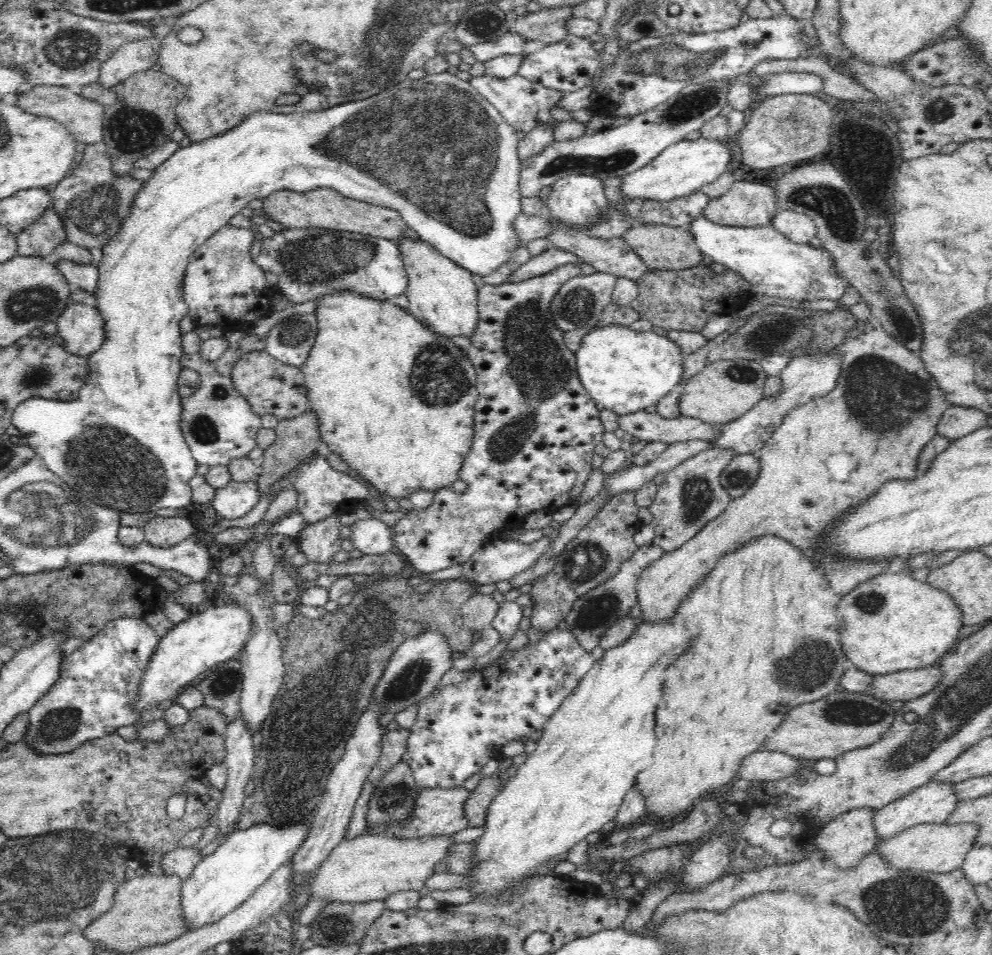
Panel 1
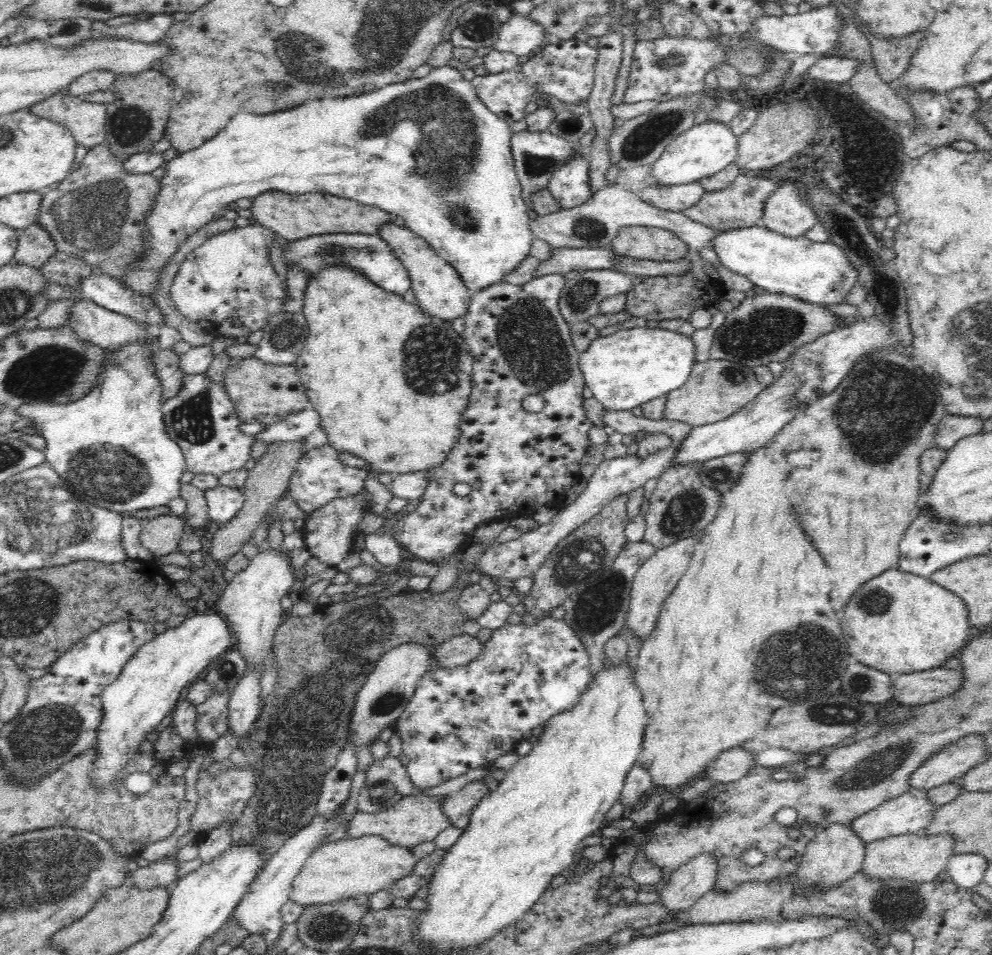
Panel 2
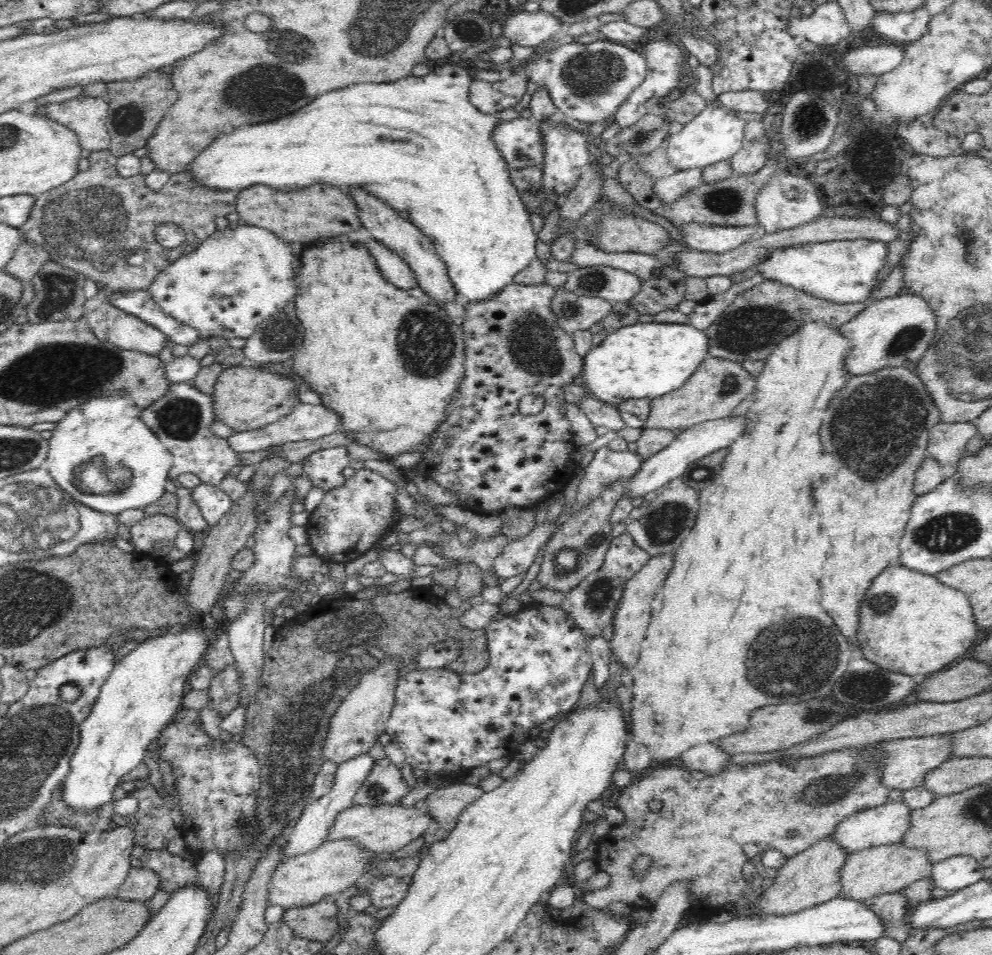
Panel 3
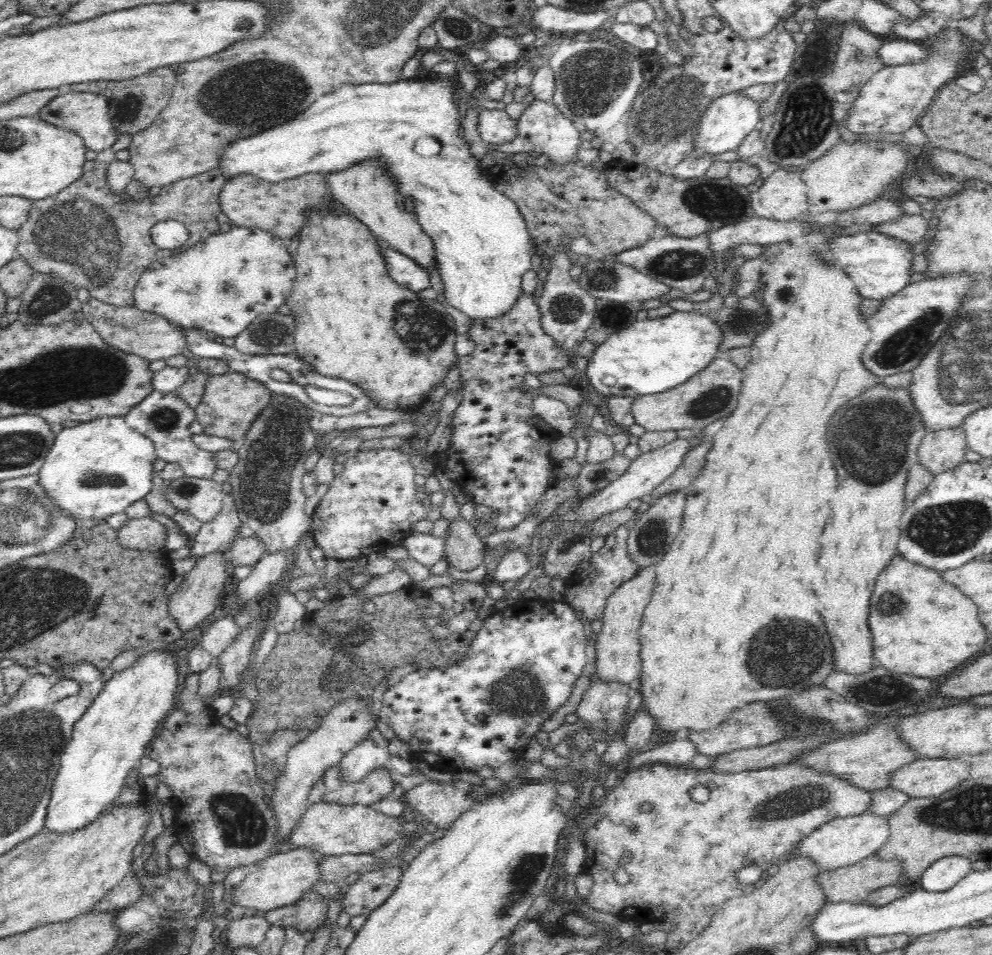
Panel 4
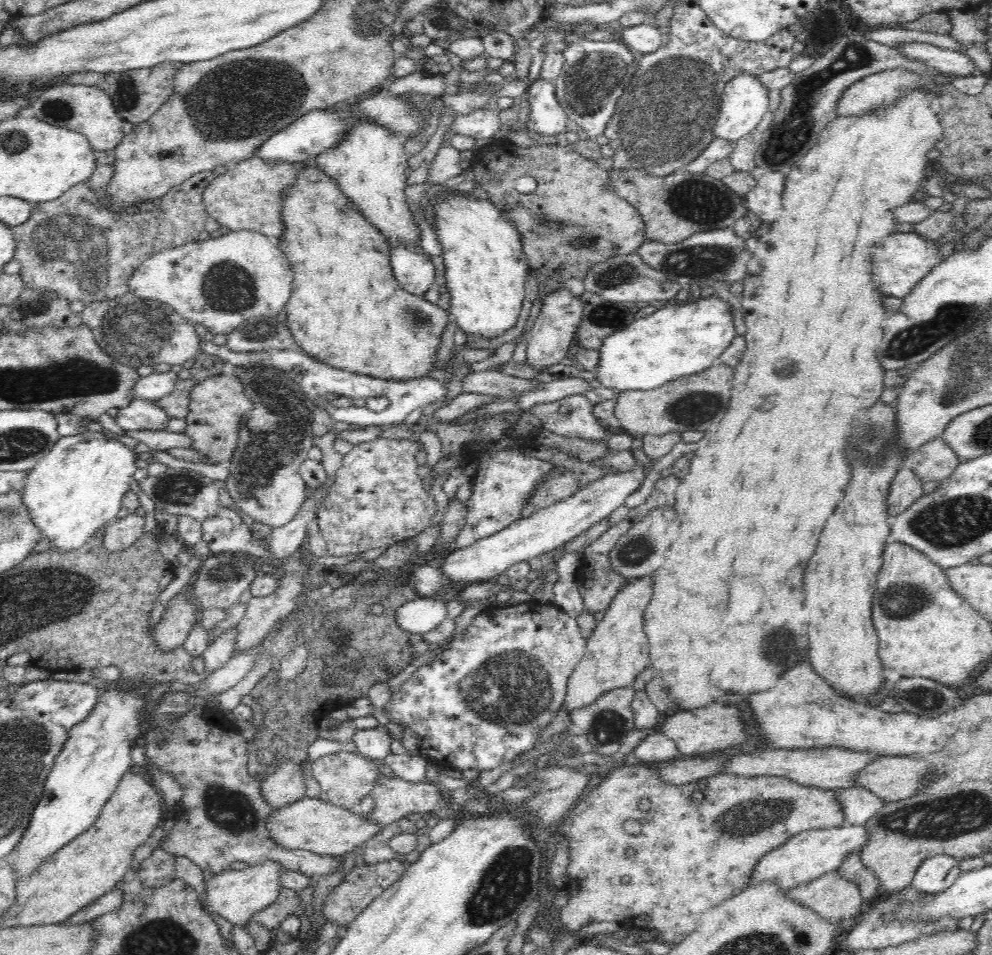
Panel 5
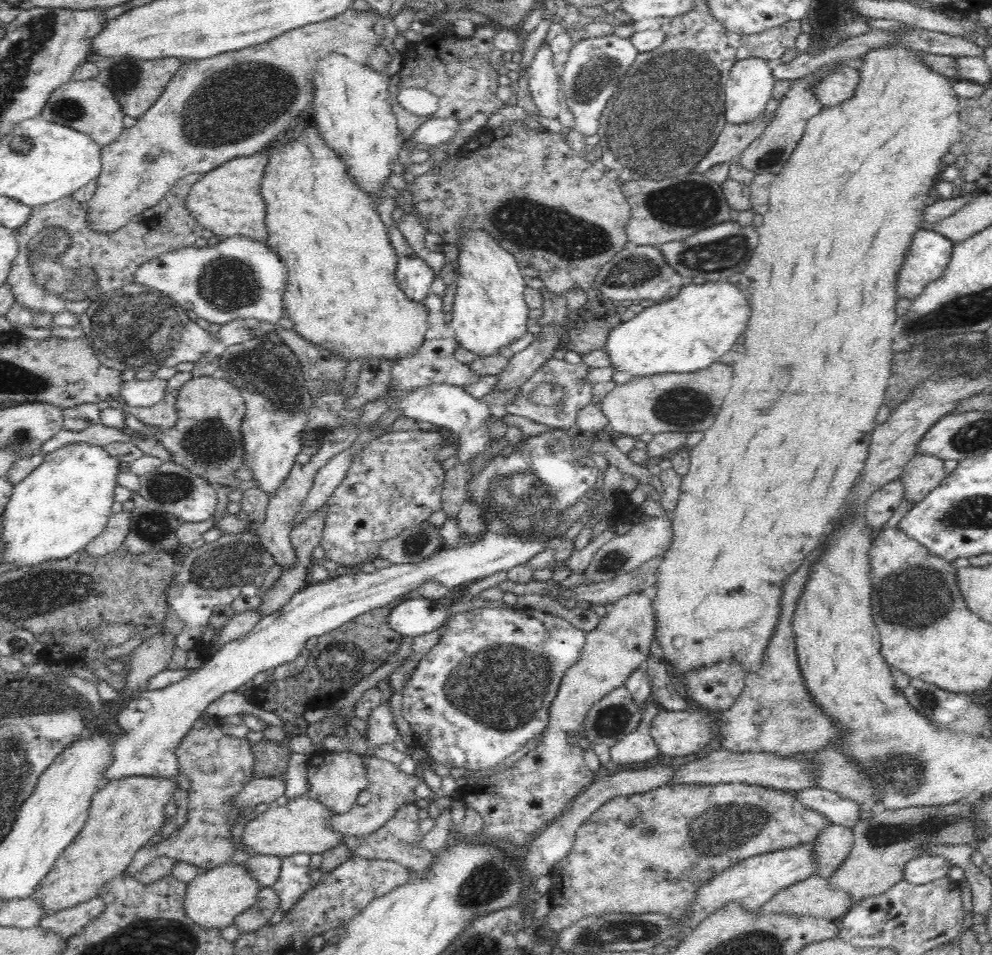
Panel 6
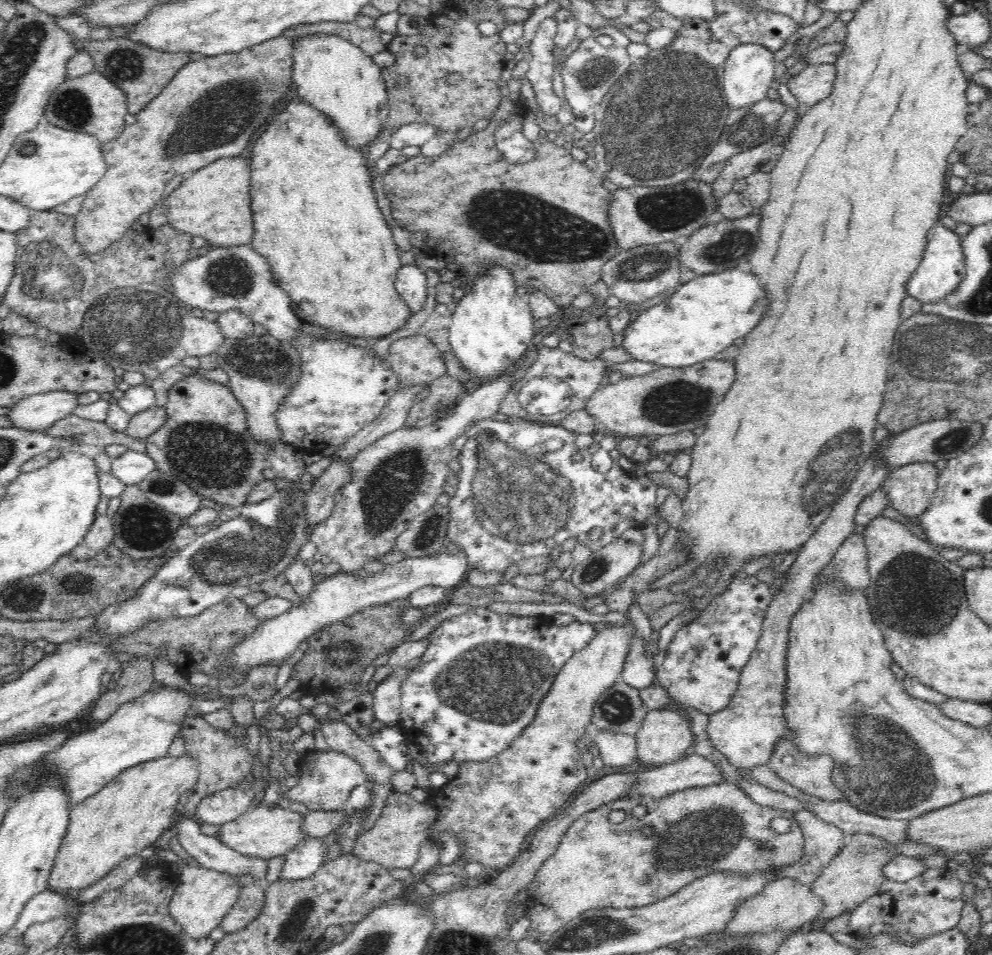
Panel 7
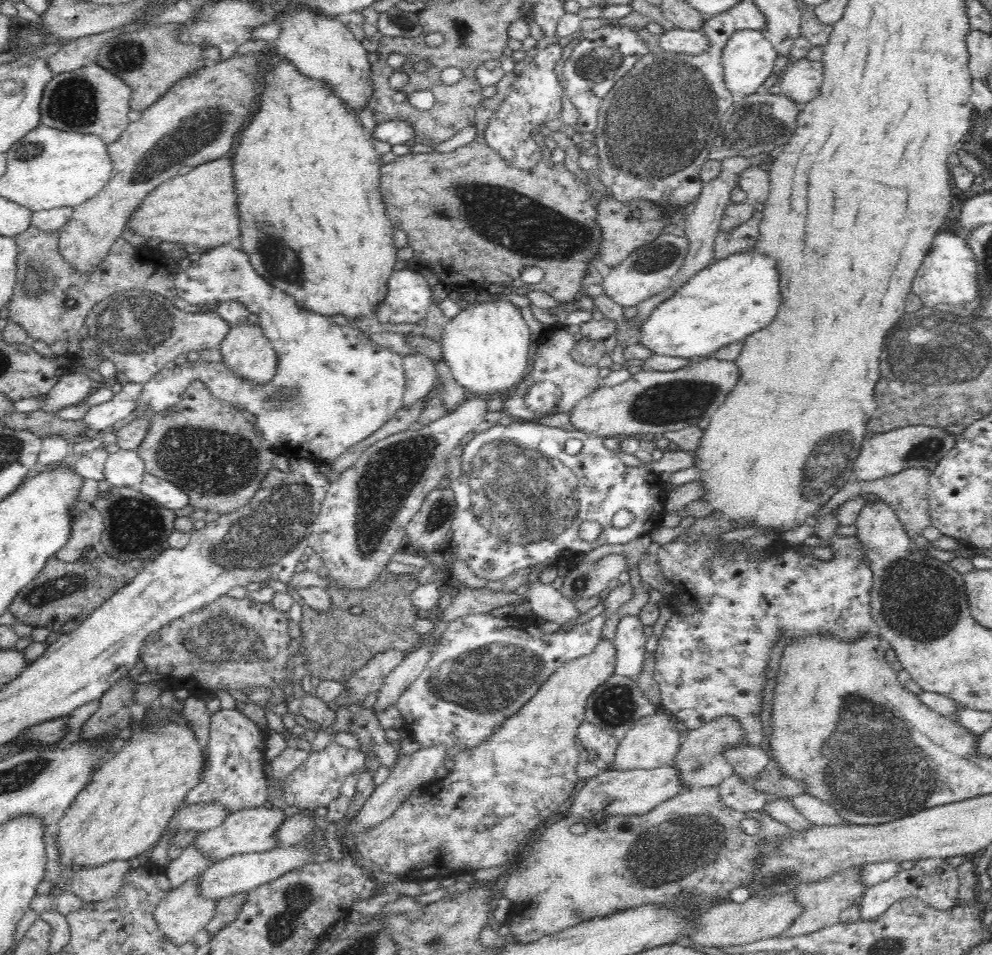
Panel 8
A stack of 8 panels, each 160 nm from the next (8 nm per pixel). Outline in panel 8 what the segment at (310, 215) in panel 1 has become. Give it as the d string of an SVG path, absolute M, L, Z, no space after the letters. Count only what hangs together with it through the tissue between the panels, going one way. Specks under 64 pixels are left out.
M220 157L216 160L205 162L204 164L198 165L194 167L193 170L184 174L183 176L178 175L172 180L168 180L168 182L164 182L160 184L158 188L152 190L151 193L147 194L147 197L140 203L140 206L136 207L136 210L132 213L132 216L128 219L127 226L134 230L134 234L138 234L138 236L144 236L147 241L152 240L152 238L158 238L161 242L176 242L176 244L193 244L198 251L205 251L207 249L213 249L220 245L225 245L232 240L232 238L236 238L238 234L240 234L240 219L239 219L239 212L237 212L236 204L236 193L235 193L234 186L234 175L233 175L233 168L232 168L232 159Z

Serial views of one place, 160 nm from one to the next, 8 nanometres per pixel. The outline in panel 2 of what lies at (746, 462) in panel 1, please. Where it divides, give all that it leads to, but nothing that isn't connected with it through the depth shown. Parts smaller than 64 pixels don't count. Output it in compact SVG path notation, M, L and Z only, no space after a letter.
M746 453L730 454L702 463L699 477L705 487L718 492L731 489L741 475L741 466L746 464Z

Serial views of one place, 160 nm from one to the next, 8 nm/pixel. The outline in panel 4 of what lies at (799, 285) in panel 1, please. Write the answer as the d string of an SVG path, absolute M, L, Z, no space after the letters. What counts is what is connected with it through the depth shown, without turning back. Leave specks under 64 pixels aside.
M863 229L856 236L842 236L834 240L828 246L826 261L834 262L844 269L848 277L854 281L862 298L884 300L898 294L902 288L910 284L914 255L910 243L882 232Z

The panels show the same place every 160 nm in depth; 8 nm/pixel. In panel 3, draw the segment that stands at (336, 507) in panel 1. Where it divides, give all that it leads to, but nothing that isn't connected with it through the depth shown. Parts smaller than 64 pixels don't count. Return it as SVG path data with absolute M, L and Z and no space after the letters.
M346 447L326 448L314 452L304 460L306 466L303 468L303 473L309 478L312 486L320 486L327 493L347 479L342 475L342 470L349 465L350 461Z

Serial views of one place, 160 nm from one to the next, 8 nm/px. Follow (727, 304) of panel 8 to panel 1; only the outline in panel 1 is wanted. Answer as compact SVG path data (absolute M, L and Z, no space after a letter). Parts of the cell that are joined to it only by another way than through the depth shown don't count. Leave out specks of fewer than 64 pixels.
M617 324L594 327L582 338L582 346L575 352L577 374L600 408L624 416L658 404L680 386L684 360L680 350L680 345L670 337L653 331L638 332Z

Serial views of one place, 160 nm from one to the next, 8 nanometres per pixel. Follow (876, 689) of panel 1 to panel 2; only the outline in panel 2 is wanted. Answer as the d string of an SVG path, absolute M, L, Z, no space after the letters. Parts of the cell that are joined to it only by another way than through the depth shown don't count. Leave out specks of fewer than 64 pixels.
M934 668L893 676L892 701L909 707L930 704L940 698L952 696L960 690L964 677L963 668Z

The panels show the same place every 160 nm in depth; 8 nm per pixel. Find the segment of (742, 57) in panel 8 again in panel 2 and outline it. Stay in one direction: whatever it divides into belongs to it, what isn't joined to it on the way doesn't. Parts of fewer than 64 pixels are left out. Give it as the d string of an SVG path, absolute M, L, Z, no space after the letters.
M709 118L700 124L694 123L692 128L685 130L670 142L653 164L652 176L662 185L680 186L699 182L735 162L737 152L738 137L732 132L730 125Z

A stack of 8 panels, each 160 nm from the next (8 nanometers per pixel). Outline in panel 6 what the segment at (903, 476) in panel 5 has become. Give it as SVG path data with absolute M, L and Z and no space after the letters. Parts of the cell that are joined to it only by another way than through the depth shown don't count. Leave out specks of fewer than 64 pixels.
M898 478L873 492L864 506L864 519L872 530L880 530L898 510L904 500L904 487Z

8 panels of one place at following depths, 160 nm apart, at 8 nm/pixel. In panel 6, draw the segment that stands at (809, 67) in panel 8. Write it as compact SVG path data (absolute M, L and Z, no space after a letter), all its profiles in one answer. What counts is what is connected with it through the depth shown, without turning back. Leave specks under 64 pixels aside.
M841 66L822 77L813 86L813 93L824 107L836 106L853 95L853 90L859 80L856 66Z

